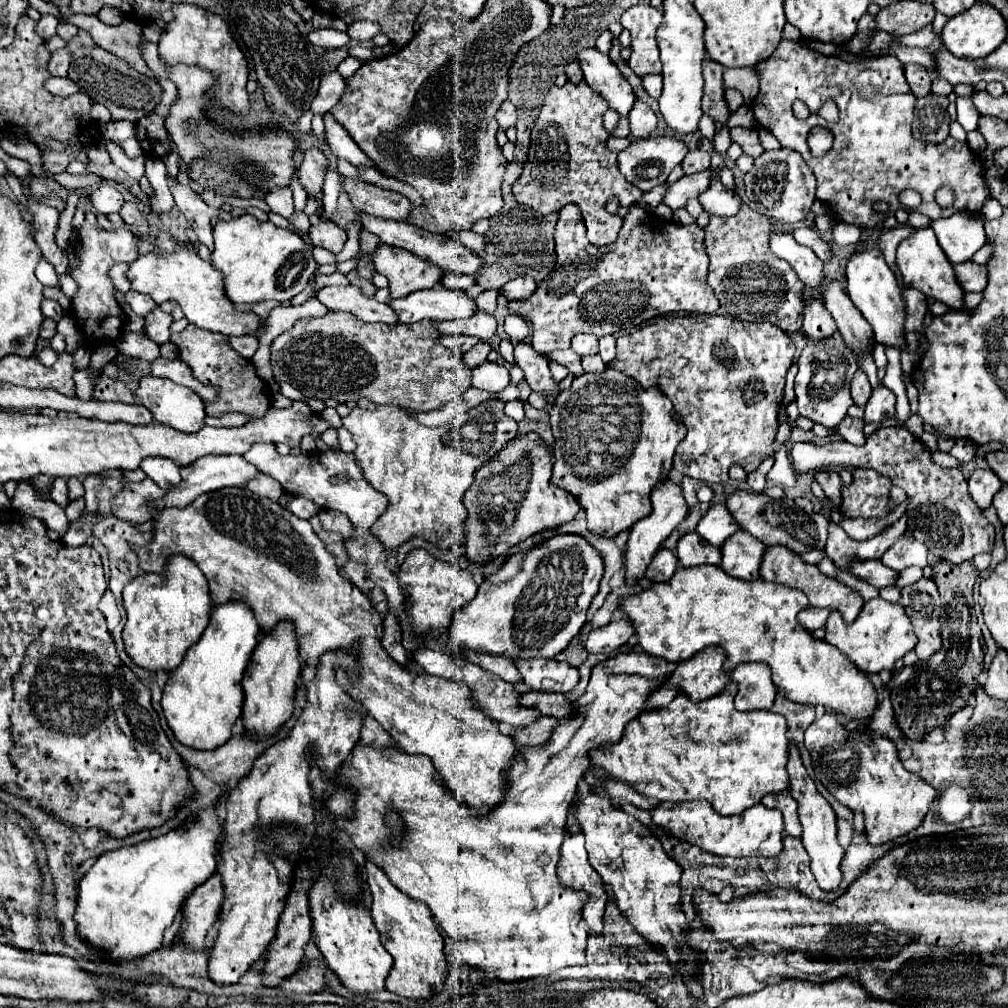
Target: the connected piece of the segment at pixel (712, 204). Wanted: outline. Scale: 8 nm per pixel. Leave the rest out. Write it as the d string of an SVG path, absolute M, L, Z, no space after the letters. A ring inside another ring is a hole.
M712 172L710 188L706 192L702 192L702 196L698 196L698 202L702 204L702 208L704 208L706 214L718 216L718 218L730 218L742 206L738 188L726 188L720 182L720 178L718 178L716 172Z

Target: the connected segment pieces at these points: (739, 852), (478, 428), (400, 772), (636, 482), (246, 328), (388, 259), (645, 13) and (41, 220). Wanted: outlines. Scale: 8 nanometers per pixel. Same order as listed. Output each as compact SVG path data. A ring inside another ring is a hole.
M706 800L672 804L670 808L654 808L652 820L666 834L686 840L710 854L716 856L764 856L772 858L782 852L784 840L784 822L778 810L770 810L764 804L756 804L738 816L718 816L712 804Z
M360 400L358 406L346 418L342 418L344 428L352 434L352 440L356 442L354 458L362 468L362 476L374 490L388 496L388 508L374 522L372 528L374 536L380 540L386 552L396 552L398 546L414 536L436 544L440 550L446 550L452 544L464 544L462 530L468 516L464 506L464 492L474 482L474 472L482 468L482 464L486 464L496 452L500 452L508 440L514 440L518 436L518 422L508 418L502 408L504 402L488 400L468 410L466 414L458 414L454 420L440 428L426 428L412 420L408 416L408 410L404 408L380 406L368 400Z
M620 652L620 654L616 654L614 658L596 664L596 666L592 668L592 676L590 676L590 684L588 684L586 694L576 702L578 712L576 712L570 720L562 720L562 722L554 728L554 734L552 734L552 738L550 738L546 744L526 748L526 750L518 756L518 760L514 760L514 764L512 764L512 768L510 768L510 776L508 776L508 780L510 780L508 786L510 786L510 788L508 788L508 792L506 792L504 802L498 804L498 808L494 808L494 810L492 810L488 816L484 816L484 818L472 818L472 816L470 816L470 810L468 810L466 806L462 806L462 804L456 804L456 808L454 808L454 798L452 798L452 812L450 812L450 796L452 796L452 792L442 784L442 778L440 778L440 774L434 770L430 758L426 758L426 756L412 756L412 754L400 752L400 750L396 750L396 748L376 748L376 746L366 746L366 744L360 744L360 742L358 742L358 744L354 746L354 752L350 754L350 758L342 762L342 770L338 770L338 776L334 776L334 780L322 780L322 774L318 772L318 768L312 768L312 770L310 770L310 786L314 788L314 796L318 796L318 800L322 800L322 802L324 802L326 796L334 790L334 784L336 784L338 780L342 780L342 784L346 784L346 788L354 788L354 792L358 792L358 804L354 804L354 820L346 820L346 822L338 824L338 828L344 830L344 832L352 838L354 846L356 846L358 850L362 850L366 858L370 858L374 864L378 864L378 866L386 872L386 876L390 878L390 882L392 882L398 890L402 890L404 894L408 894L408 896L414 898L414 900L424 902L424 904L430 908L434 920L436 920L436 922L446 930L446 934L456 942L458 952L460 952L460 956L462 956L462 960L464 960L466 966L478 968L478 970L482 970L482 972L488 976L488 980L498 980L498 982L524 982L524 980L534 980L534 978L552 978L554 972L560 970L560 968L564 968L564 966L584 966L584 964L586 964L584 952L586 952L588 928L586 928L586 926L580 926L580 922L582 922L582 904L586 904L586 894L582 894L582 892L568 892L568 890L560 884L560 880L558 880L556 866L558 866L558 860L560 860L560 844L562 844L562 838L564 838L564 836L562 836L562 834L564 834L564 832L562 832L562 826L564 826L564 822L566 822L568 808L570 808L570 804L572 804L572 798L576 796L578 782L584 778L586 770L592 766L592 762L590 762L590 750L592 750L592 748L606 746L606 744L616 744L616 742L622 738L622 732L624 732L626 724L628 724L634 716L640 714L640 710L642 710L642 706L644 706L648 694L656 688L656 680L658 680L658 678L664 678L664 680L666 680L666 678L674 672L674 668L676 668L674 662L664 662L664 660L658 660L658 658L650 658L648 654L642 654L642 652L640 652L640 654ZM390 808L400 816L400 820L404 820L404 838L402 838L400 842L394 840L394 836L392 836L392 832L390 832L390 826L388 826L388 822L386 822L386 814L388 814Z
M606 368L606 372L602 374L584 374L582 378L576 378L574 380L574 386L572 388L578 388L578 392L574 394L560 394L556 398L556 404L550 408L550 426L552 426L552 432L554 432L554 468L552 468L552 484L556 486L562 486L566 492L570 492L572 496L578 498L578 504L586 510L586 520L588 520L588 530L592 534L598 534L598 536L606 536L606 538L612 538L616 536L618 532L624 532L628 530L634 522L646 518L650 512L652 512L652 504L650 504L650 492L652 488L666 480L668 472L672 470L672 458L674 458L674 450L676 446L684 440L686 436L686 426L680 422L680 420L674 420L672 416L672 404L670 400L658 390L658 388L648 388L644 390L640 384L636 384L634 378L622 374L622 372L616 372L612 368Z
M184 250L168 256L140 256L130 264L128 278L132 282L132 290L152 296L156 304L162 304L170 298L178 300L188 322L198 328L220 332L224 336L246 336L258 332L260 328L260 318L254 312L240 312L234 308L234 304L224 294L222 274L210 262L204 262L194 250Z
M380 244L376 248L372 262L376 266L376 272L388 278L388 288L392 298L408 296L414 290L434 288L444 274L438 266L420 260L402 248L386 244Z
M632 6L622 14L622 26L632 38L632 56L628 60L630 68L642 76L646 72L662 72L656 30L662 22L662 12L652 6Z
M28 200L28 212L32 212L32 216L34 216L34 220L32 220L32 234L34 234L36 244L42 250L42 254L56 268L58 274L66 272L66 268L68 268L66 252L60 250L56 246L56 242L54 242L54 232L56 232L56 224L58 224L60 212L50 208L50 206L36 204L32 200Z

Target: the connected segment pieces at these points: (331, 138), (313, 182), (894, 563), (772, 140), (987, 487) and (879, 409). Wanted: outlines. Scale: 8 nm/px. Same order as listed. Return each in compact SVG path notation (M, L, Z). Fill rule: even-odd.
M330 114L324 116L324 124L326 124L326 130L324 130L326 142L336 158L348 160L356 168L360 168L360 166L374 168L374 162L358 148L358 144L350 138L350 134Z
M306 150L304 152L304 162L298 168L298 178L300 184L304 186L304 190L308 192L310 198L316 200L318 210L316 214L320 218L324 218L324 206L322 206L322 184L324 184L324 176L328 170L328 160L320 150Z
M900 536L900 540L896 540L896 544L892 544L884 556L880 558L886 566L894 568L896 572L908 568L908 566L918 566L918 568L926 568L926 546L918 540L910 540L908 536Z
M764 129L758 130L760 142L764 149L779 149L781 145L779 141L768 131Z
M978 468L978 470L970 476L968 484L970 484L970 496L972 496L972 500L974 500L982 510L992 506L994 494L996 494L998 488L1002 486L1000 478L998 478L990 468L986 468L986 470Z
M884 384L876 386L876 388L872 390L872 396L870 396L868 404L866 404L866 412L864 412L866 424L870 424L870 422L880 422L880 420L884 420L884 418L892 418L894 412L896 412L894 404L896 404L894 392L890 392Z

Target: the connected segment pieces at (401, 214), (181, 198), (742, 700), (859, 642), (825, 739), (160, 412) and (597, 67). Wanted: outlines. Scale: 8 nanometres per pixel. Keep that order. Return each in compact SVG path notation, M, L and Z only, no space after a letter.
M346 178L344 190L350 194L350 200L356 210L382 220L406 220L410 214L410 200L398 192L378 188L374 184L356 182Z
M176 178L170 180L168 184L170 184L170 190L172 190L172 196L174 196L176 206L178 206L180 212L186 216L188 224L190 224L192 230L196 232L200 243L208 246L208 250L212 250L214 244L212 244L210 218L216 214L216 210L212 210L210 206L206 206L192 188L180 184Z
M740 664L732 670L732 680L738 684L734 706L738 710L770 710L776 698L772 672L766 664Z
M874 598L864 602L860 616L852 624L844 624L840 614L832 612L826 624L824 640L836 646L842 654L846 654L860 670L868 674L876 674L880 670L892 670L896 660L904 658L906 652L914 650L916 634L910 624L910 618L900 608L898 602L886 602L882 598Z
M832 712L812 722L804 732L804 746L812 756L816 778L842 806L850 808L854 814L864 814L866 838L870 844L878 846L918 828L936 798L936 790L902 766L892 740L872 734L872 742L878 748L878 754L872 754L868 744L854 738L850 728Z
M144 376L140 380L140 388L136 390L136 396L140 400L140 404L144 404L154 420L158 420L160 424L166 424L166 426L172 426L176 430L182 430L186 434L192 434L192 432L198 432L202 426L204 426L204 418L206 418L206 412L204 412L204 402L200 396L196 396L194 390L186 388L186 386L180 386L180 384L174 384L166 378L156 378L156 376Z
M596 48L580 50L578 60L582 64L586 84L594 88L594 92L598 92L602 100L606 100L608 108L616 110L618 116L628 116L636 102L636 94L616 64Z

